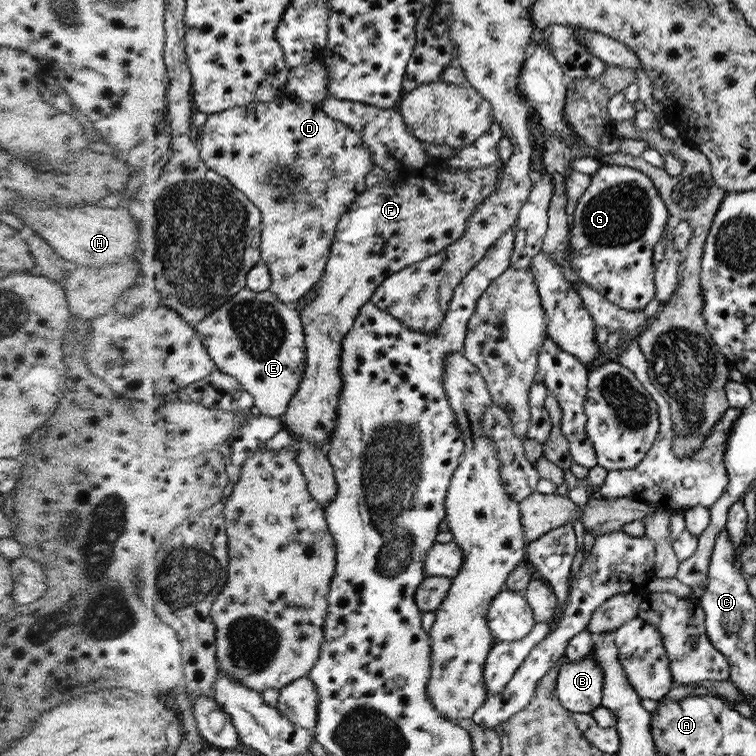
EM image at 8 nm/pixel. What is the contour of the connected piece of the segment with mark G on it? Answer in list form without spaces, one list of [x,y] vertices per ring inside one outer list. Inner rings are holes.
[[[604,164],[598,173],[591,178],[591,184],[583,198],[579,200],[569,227],[569,246],[571,252],[571,268],[584,281],[602,293],[614,304],[624,310],[644,310],[655,297],[655,269],[652,260],[655,244],[663,238],[666,226],[672,216],[666,201],[661,196],[653,176],[644,173],[634,166]]]

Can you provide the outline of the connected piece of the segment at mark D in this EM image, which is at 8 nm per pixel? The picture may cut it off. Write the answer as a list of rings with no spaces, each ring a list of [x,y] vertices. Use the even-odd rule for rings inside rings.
[[[288,95],[286,101],[251,103],[225,112],[212,113],[208,116],[208,120],[202,126],[202,129],[204,133],[199,142],[202,145],[201,155],[205,164],[208,164],[211,170],[232,181],[232,184],[245,192],[248,198],[253,200],[263,212],[263,260],[271,268],[274,280],[271,291],[275,292],[280,300],[286,301],[289,305],[297,306],[298,302],[325,277],[336,235],[343,222],[343,216],[351,211],[356,199],[360,198],[368,189],[368,175],[374,171],[377,163],[375,154],[364,137],[356,132],[356,129],[353,129],[344,121],[336,120],[335,117],[330,116],[325,112],[324,106],[300,100],[293,95]]]

